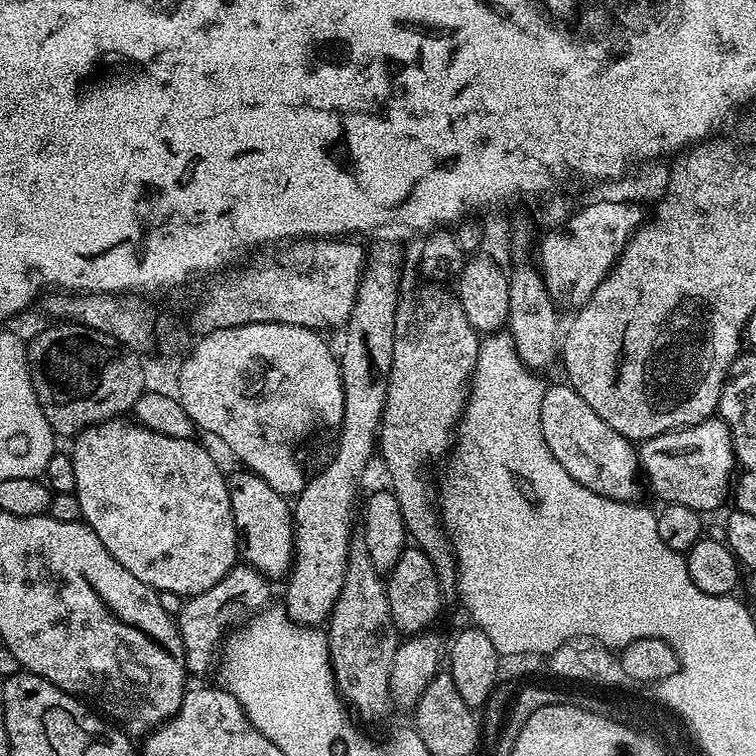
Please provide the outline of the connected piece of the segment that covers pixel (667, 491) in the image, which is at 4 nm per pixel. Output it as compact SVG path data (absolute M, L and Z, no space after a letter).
M719 418L703 420L688 428L663 432L643 441L638 448L638 463L643 479L652 487L654 495L664 504L690 506L701 514L707 514L724 499L729 499L730 485L738 461L732 450L732 435L726 422Z

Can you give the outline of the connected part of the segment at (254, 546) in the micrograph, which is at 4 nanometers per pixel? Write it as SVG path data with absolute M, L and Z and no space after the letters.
M236 470L231 475L227 477L228 493L232 503L236 531L242 541L243 563L257 568L272 582L276 582L279 576L280 579L287 577L288 573L292 571L292 551L294 550L293 505L285 496L278 494L278 490L274 490L274 486L270 486L255 472Z

